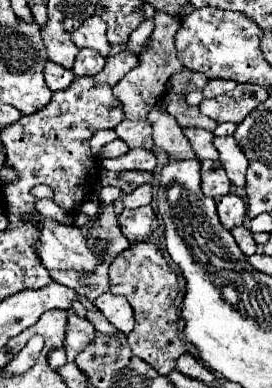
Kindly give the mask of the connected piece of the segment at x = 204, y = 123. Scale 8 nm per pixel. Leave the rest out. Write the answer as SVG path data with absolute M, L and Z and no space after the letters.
M169 94L169 100L167 100L167 110L171 110L171 114L177 118L179 126L181 128L203 128L203 130L215 130L217 128L217 122L203 116L199 112L199 108L187 108L183 104L185 96L173 96Z

